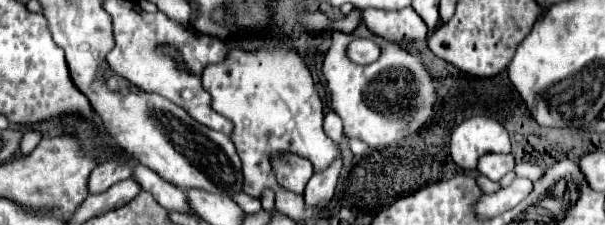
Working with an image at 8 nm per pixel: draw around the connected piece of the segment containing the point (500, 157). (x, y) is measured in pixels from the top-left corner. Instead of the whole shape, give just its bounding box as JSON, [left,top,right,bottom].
[477,153,515,181]

